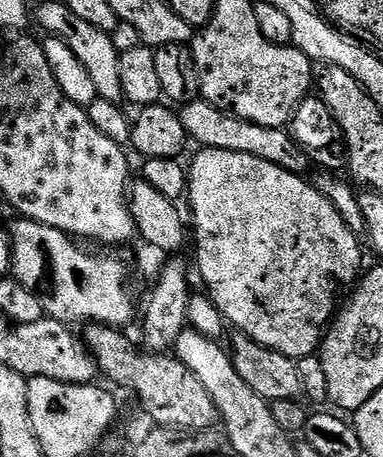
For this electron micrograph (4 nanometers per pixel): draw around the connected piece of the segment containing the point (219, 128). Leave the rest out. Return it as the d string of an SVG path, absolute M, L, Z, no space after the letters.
M204 99L192 101L191 104L180 110L180 114L185 130L188 131L190 138L196 144L198 141L198 146L207 149L246 153L252 157L270 161L272 165L277 165L288 173L308 174L310 154L302 149L300 143L293 137L292 132L285 129L263 127L250 121L240 121L238 117L230 115L226 110L215 108Z

